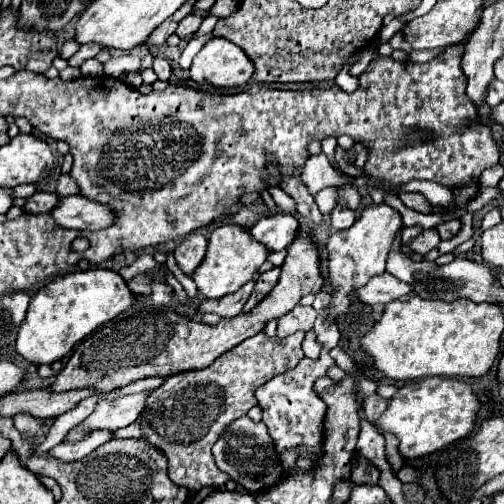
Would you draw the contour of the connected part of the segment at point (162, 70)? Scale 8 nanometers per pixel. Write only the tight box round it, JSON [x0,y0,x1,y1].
[152,58,172,80]

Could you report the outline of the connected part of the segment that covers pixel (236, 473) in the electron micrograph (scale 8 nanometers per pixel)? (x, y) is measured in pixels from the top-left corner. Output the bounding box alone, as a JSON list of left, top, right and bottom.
[212,416,282,492]

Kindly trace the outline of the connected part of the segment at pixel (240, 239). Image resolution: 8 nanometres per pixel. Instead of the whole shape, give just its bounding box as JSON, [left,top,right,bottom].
[190,226,268,300]

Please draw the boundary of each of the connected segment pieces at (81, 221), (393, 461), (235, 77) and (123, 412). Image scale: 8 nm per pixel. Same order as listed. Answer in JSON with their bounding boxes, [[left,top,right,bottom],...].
[[50,194,114,230],[384,432,404,476],[190,38,254,88],[62,392,148,444]]

